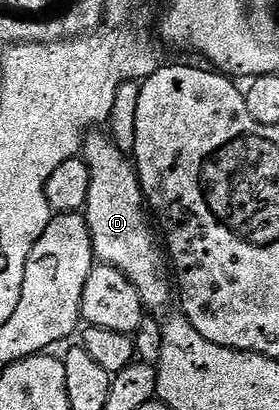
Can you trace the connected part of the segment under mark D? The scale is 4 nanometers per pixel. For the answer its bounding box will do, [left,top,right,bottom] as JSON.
[81,131,173,311]

